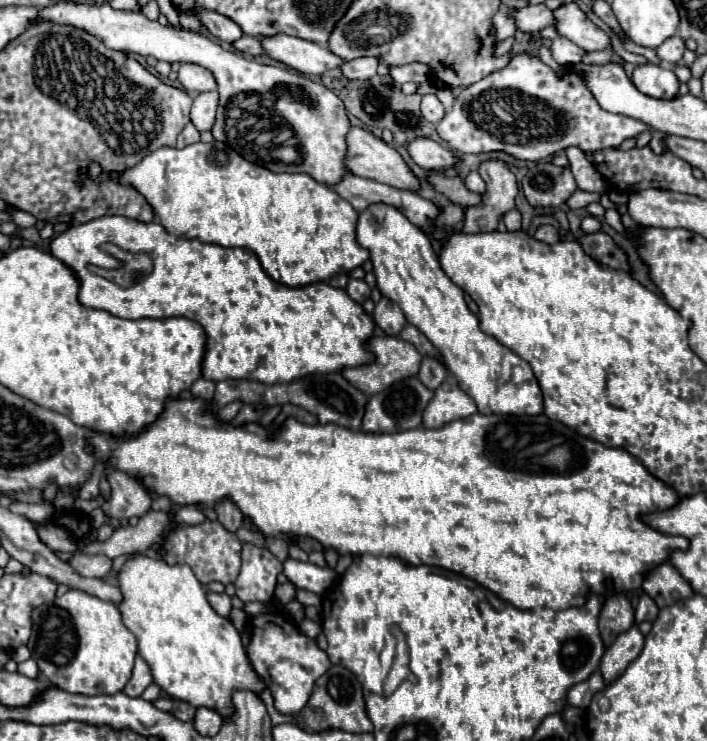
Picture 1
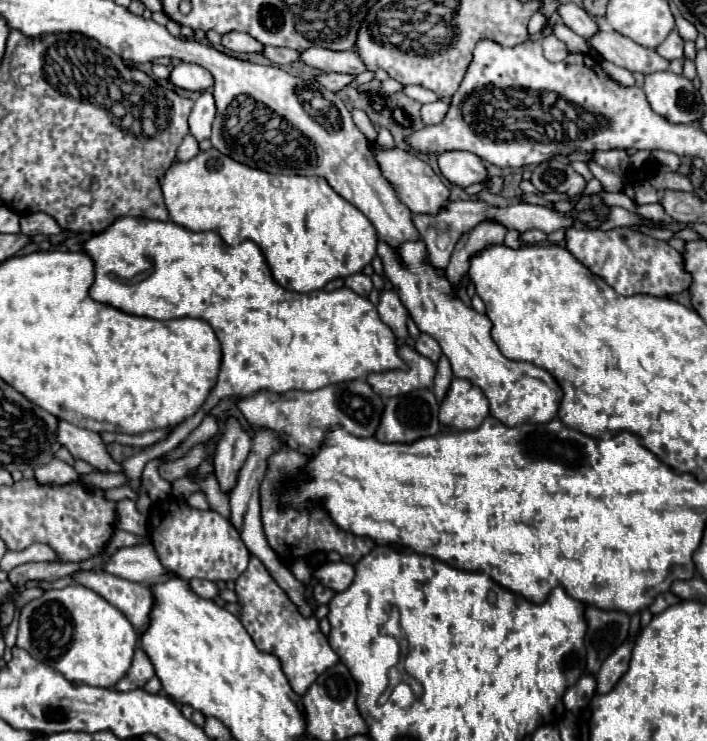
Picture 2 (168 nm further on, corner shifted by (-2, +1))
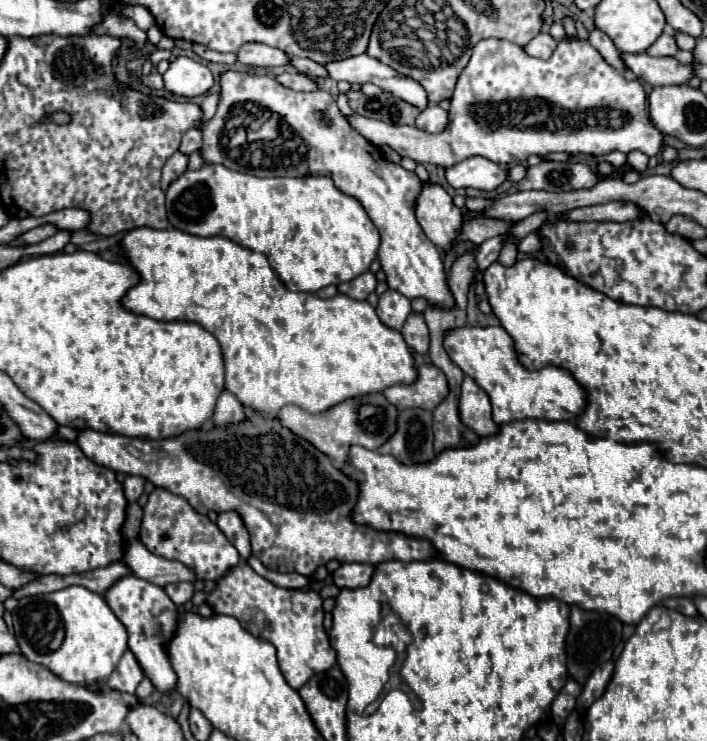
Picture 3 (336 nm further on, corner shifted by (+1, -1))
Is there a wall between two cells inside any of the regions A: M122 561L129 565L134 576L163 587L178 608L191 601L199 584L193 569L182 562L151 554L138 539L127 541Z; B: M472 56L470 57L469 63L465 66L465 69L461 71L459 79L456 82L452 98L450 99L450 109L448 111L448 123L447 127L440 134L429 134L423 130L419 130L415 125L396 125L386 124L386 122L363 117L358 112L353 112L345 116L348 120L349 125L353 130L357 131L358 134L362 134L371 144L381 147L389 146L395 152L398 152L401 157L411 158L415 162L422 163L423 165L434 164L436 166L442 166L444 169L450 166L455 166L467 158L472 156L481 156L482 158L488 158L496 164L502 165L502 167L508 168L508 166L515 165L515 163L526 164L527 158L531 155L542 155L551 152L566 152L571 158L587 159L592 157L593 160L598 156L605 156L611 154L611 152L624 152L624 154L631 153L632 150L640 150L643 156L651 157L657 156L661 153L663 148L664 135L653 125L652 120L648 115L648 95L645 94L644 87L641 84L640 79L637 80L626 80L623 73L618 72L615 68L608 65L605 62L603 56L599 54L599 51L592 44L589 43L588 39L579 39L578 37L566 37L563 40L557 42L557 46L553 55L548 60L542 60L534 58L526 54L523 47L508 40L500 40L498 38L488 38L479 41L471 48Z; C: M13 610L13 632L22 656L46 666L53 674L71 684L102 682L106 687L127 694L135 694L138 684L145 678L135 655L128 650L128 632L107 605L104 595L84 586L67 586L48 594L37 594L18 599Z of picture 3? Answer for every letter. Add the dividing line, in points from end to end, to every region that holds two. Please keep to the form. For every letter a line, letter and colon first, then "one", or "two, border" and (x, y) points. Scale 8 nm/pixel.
A: two, border (196, 584), (191, 581), (174, 581), (167, 583), (163, 587)
B: one
C: two, border (127, 648), (120, 656), (105, 683)

